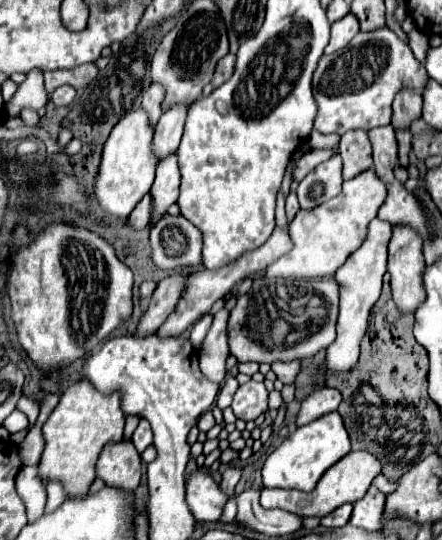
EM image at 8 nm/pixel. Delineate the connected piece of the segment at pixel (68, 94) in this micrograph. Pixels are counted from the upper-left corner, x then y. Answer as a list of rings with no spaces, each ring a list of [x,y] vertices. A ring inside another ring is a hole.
[[[67,85],[57,87],[57,89],[51,93],[51,101],[53,101],[57,107],[65,107],[65,105],[69,105],[73,99],[75,99],[75,89],[73,89],[73,87],[67,87]]]

